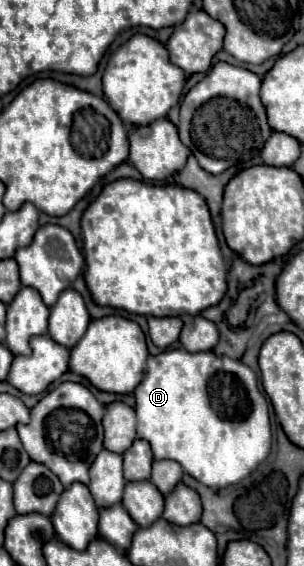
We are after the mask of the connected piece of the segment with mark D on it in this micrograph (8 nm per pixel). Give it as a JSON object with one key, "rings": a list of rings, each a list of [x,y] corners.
{"rings":[[[166,349],[156,357],[148,357],[146,377],[136,387],[134,397],[136,397],[138,437],[150,441],[154,457],[158,461],[160,459],[178,461],[188,475],[192,475],[206,487],[222,489],[246,479],[270,453],[272,433],[268,403],[258,389],[256,373],[242,361],[218,357],[212,351],[188,353],[186,349]]]}

